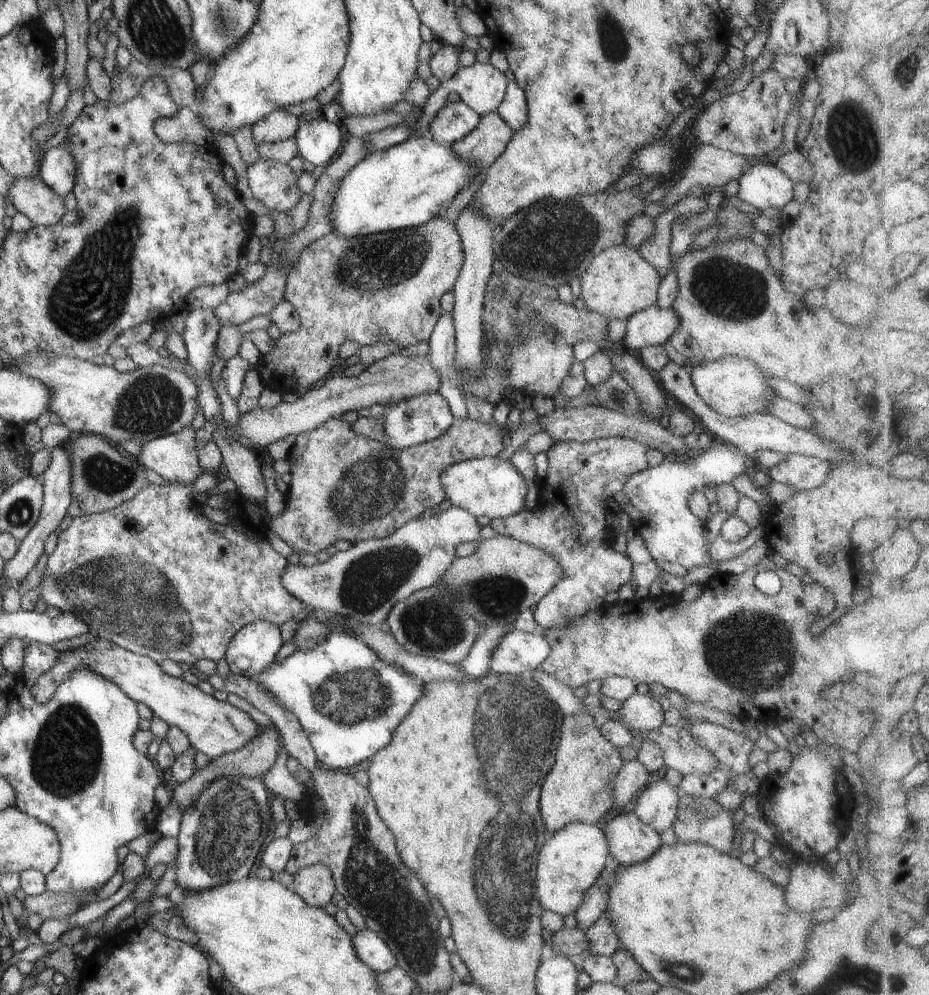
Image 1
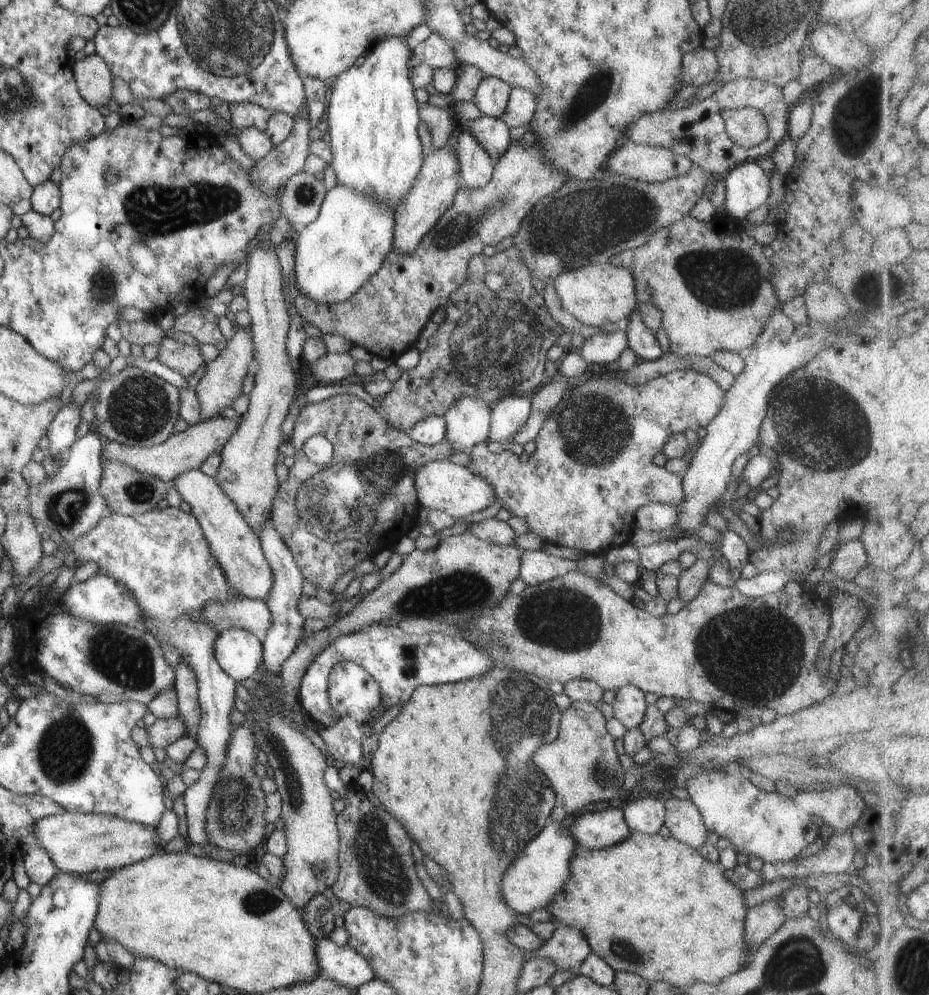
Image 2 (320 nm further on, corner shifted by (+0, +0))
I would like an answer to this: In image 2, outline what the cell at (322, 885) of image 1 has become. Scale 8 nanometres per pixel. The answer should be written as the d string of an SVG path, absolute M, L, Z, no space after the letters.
M328 895L311 896L300 911L300 918L311 932L311 936L315 936L318 940L328 936L334 929L334 917Z

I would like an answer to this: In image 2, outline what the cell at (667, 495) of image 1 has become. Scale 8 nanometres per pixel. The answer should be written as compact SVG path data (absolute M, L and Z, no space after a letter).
M684 538L670 541L660 541L659 543L646 546L635 546L639 561L639 569L656 573L657 568L665 562L676 560L685 550L694 550L696 544Z

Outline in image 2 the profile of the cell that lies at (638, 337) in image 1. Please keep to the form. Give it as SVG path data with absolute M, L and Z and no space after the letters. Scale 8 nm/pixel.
M618 328L616 332L603 332L599 330L591 338L583 339L577 353L585 362L593 364L609 364L619 358L621 351L625 350L627 336L625 328Z

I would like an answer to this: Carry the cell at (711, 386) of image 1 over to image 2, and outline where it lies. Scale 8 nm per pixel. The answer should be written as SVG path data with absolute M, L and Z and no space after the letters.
M688 369L671 371L669 374L651 378L647 383L639 384L639 386L625 384L623 378L617 376L617 374L603 374L599 378L588 376L582 380L581 386L575 386L571 392L563 394L561 400L551 408L547 420L543 422L541 429L537 432L537 436L535 436L535 451L530 455L527 462L520 462L518 456L505 448L500 454L491 454L487 451L487 442L482 441L470 449L469 464L464 466L464 468L471 470L477 476L481 476L485 482L489 482L491 488L493 488L493 492L495 492L495 499L501 502L501 507L507 510L511 517L524 520L529 528L529 533L539 536L541 542L545 543L549 549L575 557L604 555L612 548L621 547L630 543L631 531L634 526L633 519L636 511L641 506L650 503L662 503L670 506L679 506L681 504L681 500L683 500L681 474L671 474L671 472L667 472L663 467L656 467L652 462L652 458L656 452L661 451L661 448L663 448L671 434L683 433L685 430L696 431L699 427L705 427L711 421L711 418L714 418L717 412L719 412L719 408L723 406L723 398L725 398L723 394L725 394L725 389L719 386L713 378Z

